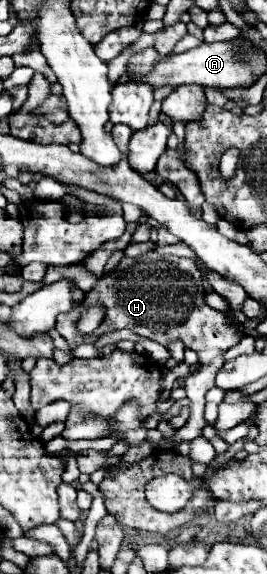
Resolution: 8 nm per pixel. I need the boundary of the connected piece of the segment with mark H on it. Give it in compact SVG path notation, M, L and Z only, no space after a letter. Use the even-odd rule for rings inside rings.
M181 270L179 276L145 276L145 274L125 274L125 276L105 276L101 278L91 292L85 294L83 302L77 304L73 310L69 310L69 314L59 314L57 316L57 332L67 340L69 348L75 348L79 344L87 344L93 342L93 334L91 336L83 336L77 330L77 320L81 318L83 310L95 304L101 304L107 314L105 320L101 322L101 326L95 330L97 336L101 334L109 334L113 330L121 330L121 328L129 328L135 334L137 332L153 332L161 330L161 326L165 326L165 338L157 338L159 344L167 346L173 340L183 340L187 348L195 350L199 354L199 370L184 380L185 392L187 398L191 400L191 416L187 420L187 424L179 430L175 430L175 436L163 436L163 448L171 450L181 442L191 442L193 438L197 438L201 434L201 430L205 428L205 418L203 418L203 408L205 408L205 394L215 386L215 377L217 372L223 366L223 354L235 346L245 334L237 328L235 320L219 310L213 310L205 304L203 294L197 292L193 294L193 302L187 302L187 292L171 292L171 290L157 290L157 288L191 288L189 284L189 276L193 270ZM131 282L131 284L129 284ZM227 336L231 336L231 346L227 346Z

